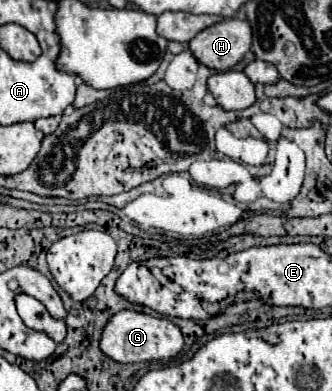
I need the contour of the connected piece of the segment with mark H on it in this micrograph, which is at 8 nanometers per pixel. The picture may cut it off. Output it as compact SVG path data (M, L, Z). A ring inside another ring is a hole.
M232 17L200 31L188 47L206 67L228 71L250 51L250 45L252 29L248 21Z

